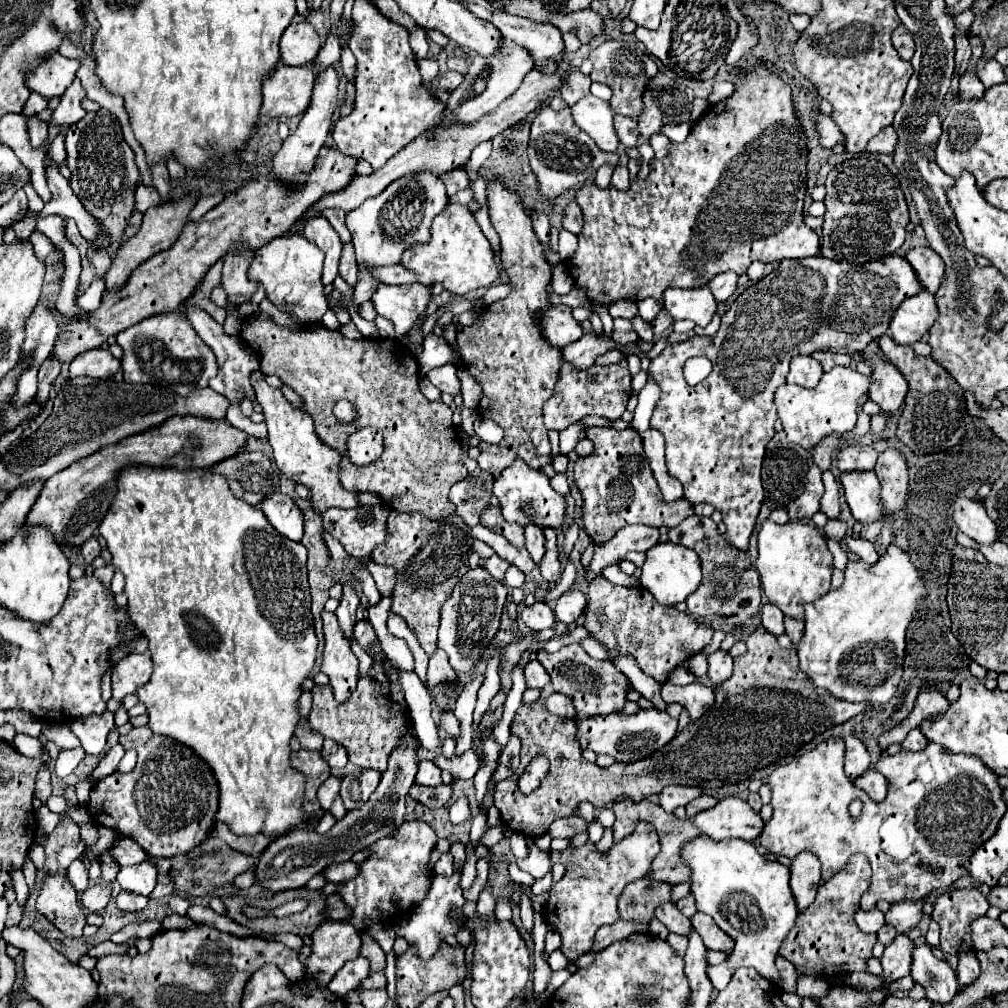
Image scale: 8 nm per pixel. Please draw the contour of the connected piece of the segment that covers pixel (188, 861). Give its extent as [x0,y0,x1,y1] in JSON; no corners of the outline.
[170,838,254,897]

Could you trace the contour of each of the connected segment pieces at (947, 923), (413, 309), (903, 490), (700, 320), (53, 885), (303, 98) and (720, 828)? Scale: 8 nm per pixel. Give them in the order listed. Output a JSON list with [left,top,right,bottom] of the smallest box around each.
[[932,888,990,956],[370,284,430,340],[874,450,908,518],[664,286,718,328],[36,874,86,936],[260,64,314,116],[694,798,764,840]]

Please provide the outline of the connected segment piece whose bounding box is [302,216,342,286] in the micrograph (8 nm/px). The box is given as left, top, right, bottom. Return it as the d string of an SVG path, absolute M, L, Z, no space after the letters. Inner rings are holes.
M314 216L306 220L302 234L306 236L306 240L310 240L312 244L324 250L326 260L324 260L324 270L322 270L322 284L324 286L332 284L332 280L338 274L340 252L342 252L342 242L338 240L338 236L334 236L334 228L330 228L324 216Z

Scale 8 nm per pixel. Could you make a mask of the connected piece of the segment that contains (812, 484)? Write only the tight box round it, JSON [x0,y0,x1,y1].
[788,466,824,520]

